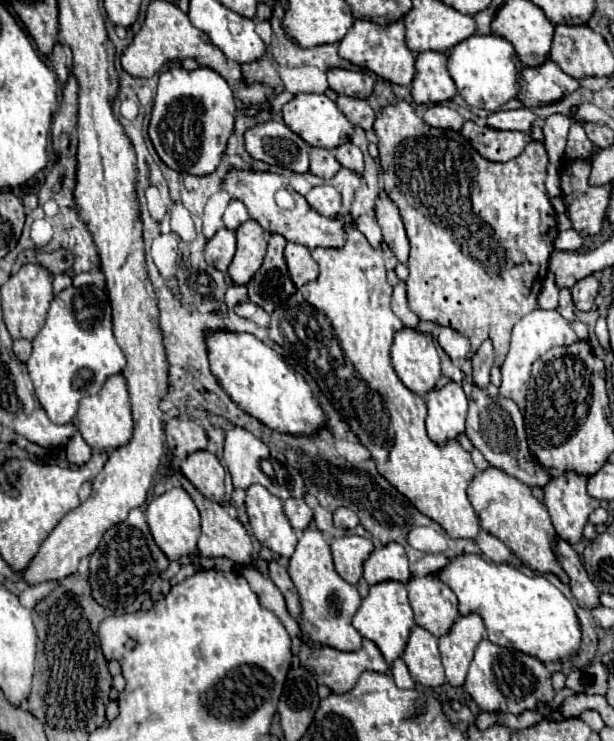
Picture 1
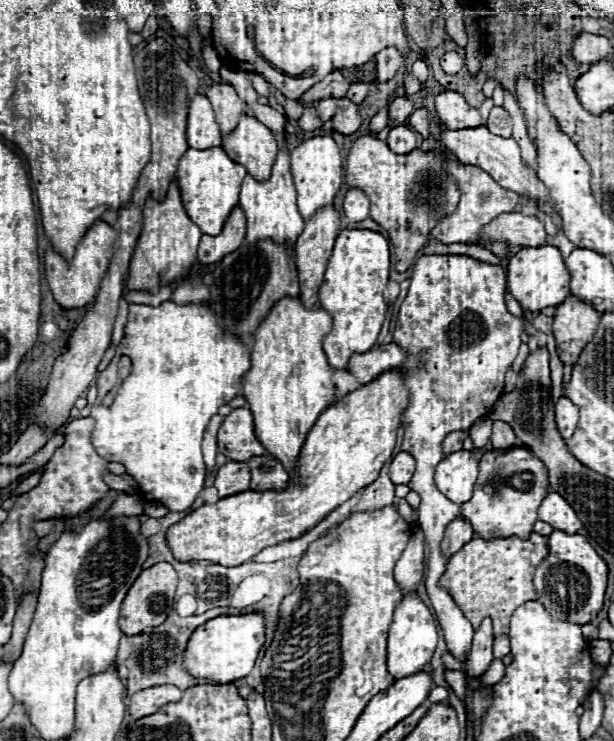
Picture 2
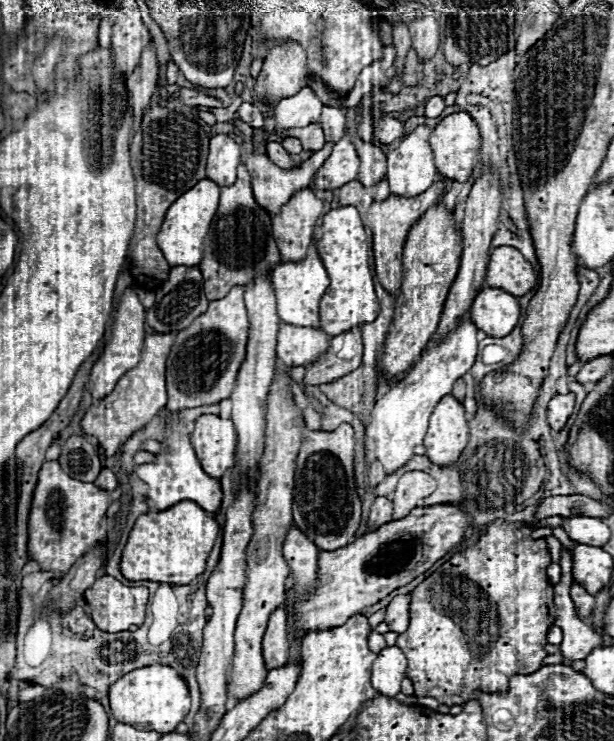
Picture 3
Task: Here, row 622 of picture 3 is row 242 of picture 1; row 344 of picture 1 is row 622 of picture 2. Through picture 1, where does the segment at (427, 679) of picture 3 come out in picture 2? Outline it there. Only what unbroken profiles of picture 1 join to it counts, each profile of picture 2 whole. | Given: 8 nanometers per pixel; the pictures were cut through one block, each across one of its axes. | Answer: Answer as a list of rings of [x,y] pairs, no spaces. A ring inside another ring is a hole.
[[[530,534],[528,540],[520,540],[518,536],[494,540],[474,538],[464,544],[454,556],[450,556],[446,572],[440,578],[440,586],[452,594],[454,602],[460,606],[460,610],[474,628],[478,628],[480,622],[490,616],[494,620],[494,636],[508,634],[508,622],[512,612],[528,600],[536,598],[532,576],[536,566],[546,556],[546,536],[540,534]]]

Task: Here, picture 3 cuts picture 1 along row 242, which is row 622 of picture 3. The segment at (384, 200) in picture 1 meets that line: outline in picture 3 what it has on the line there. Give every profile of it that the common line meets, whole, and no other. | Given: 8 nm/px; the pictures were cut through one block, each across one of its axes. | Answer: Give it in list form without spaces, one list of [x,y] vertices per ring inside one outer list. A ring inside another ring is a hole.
[[[402,594],[402,596],[396,596],[388,608],[386,608],[386,624],[390,626],[392,632],[406,632],[408,628],[408,612],[410,612],[410,594]]]

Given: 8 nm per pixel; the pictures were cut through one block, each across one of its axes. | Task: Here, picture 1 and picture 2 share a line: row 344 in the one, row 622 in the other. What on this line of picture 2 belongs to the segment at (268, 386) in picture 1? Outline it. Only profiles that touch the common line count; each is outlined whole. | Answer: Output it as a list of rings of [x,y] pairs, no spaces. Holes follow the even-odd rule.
[[[234,614],[234,616],[216,616],[206,624],[198,626],[192,634],[188,648],[184,652],[184,668],[196,678],[210,678],[218,684],[230,684],[238,678],[244,678],[254,668],[258,652],[266,642],[266,614]]]

